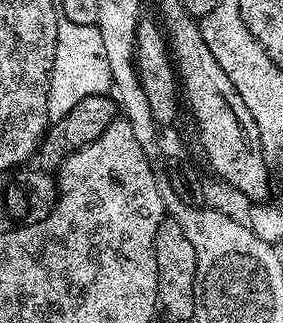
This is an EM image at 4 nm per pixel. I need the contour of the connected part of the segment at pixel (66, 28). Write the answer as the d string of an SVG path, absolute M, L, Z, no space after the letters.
M58 16L55 60L52 64L47 95L47 113L50 124L63 119L72 107L88 95L108 94L112 82L103 35L100 35L96 25L74 23L63 16Z

